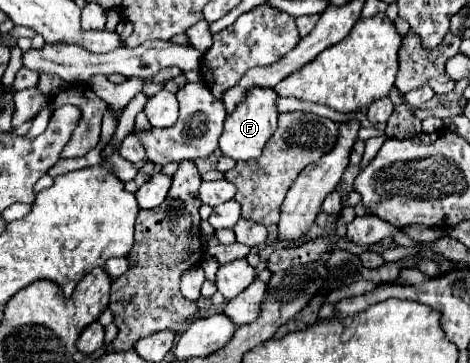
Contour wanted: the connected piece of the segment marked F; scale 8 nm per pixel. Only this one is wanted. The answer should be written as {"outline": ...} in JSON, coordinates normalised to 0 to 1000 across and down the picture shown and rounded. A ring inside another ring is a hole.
{"outline":[[[538,240],[538,251],[526,262],[526,273],[504,289],[496,317],[487,317],[479,328],[474,372],[466,383],[466,410],[474,427],[483,427],[500,444],[526,444],[526,438],[547,438],[560,421],[568,388],[577,383],[577,372],[589,350],[594,311],[585,295],[585,273],[589,273],[589,256],[581,245]]]}

